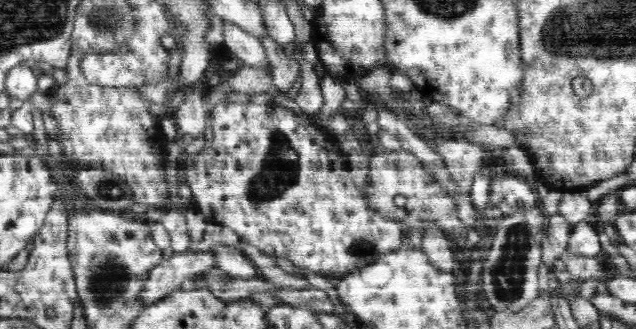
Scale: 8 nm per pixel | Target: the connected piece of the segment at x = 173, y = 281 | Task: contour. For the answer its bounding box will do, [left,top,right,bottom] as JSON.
[143,251,215,306]

